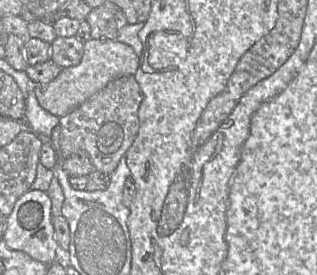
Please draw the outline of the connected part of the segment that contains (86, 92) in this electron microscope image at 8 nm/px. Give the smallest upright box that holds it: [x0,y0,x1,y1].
[34,38,140,117]

